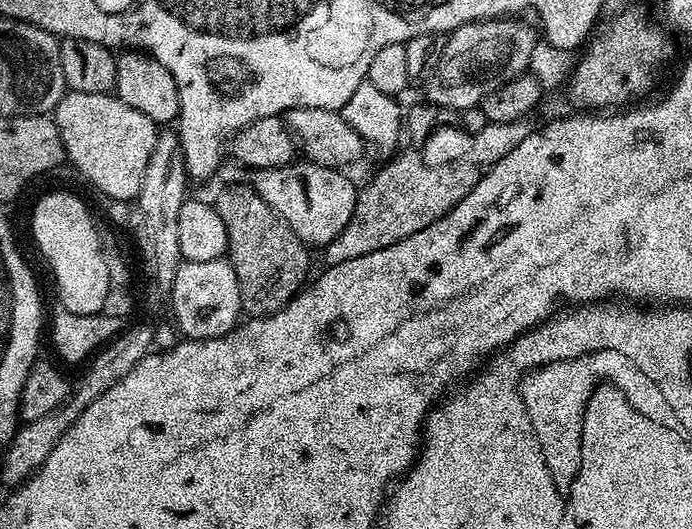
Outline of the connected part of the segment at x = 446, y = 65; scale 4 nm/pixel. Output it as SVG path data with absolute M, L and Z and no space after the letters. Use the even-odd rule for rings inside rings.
M504 18L475 20L447 33L440 49L436 75L430 84L432 89L426 96L427 103L449 110L474 108L483 105L484 98L498 90L498 86L510 82L515 76L525 75L538 43L537 29L519 28L516 24L508 28L507 23L512 24Z

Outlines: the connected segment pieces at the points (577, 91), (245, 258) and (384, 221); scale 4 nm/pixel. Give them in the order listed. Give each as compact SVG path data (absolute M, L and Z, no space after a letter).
M640 6L628 7L609 20L604 29L601 27L587 41L588 53L575 61L567 81L568 96L577 109L616 110L637 98L647 97L656 84L656 68L672 56L669 33L659 23L651 24Z
M247 183L230 184L221 189L216 200L214 199L214 207L218 210L218 218L222 218L222 223L226 226L226 238L228 239L226 259L234 266L234 274L238 274L240 307L252 318L274 314L285 308L295 298L296 293L305 287L306 281L309 279L309 245L304 244L298 238L298 234L294 234L292 227Z
M529 117L516 119L514 122L494 123L489 121L486 127L476 132L467 132L463 127L451 124L436 128L430 138L419 146L410 146L400 154L395 153L372 178L372 180L357 193L354 214L351 221L343 228L337 240L325 245L323 249L326 266L338 265L340 262L352 258L362 257L364 254L374 253L386 246L396 245L403 238L416 234L418 230L432 225L438 218L444 217L470 192L474 185L487 176L489 170L510 154L510 151L528 138L534 130Z

